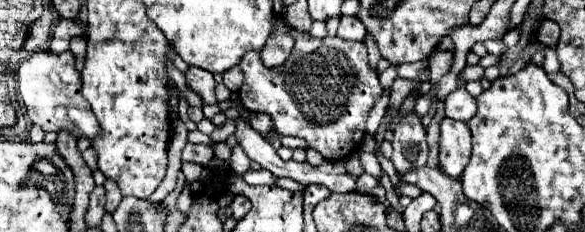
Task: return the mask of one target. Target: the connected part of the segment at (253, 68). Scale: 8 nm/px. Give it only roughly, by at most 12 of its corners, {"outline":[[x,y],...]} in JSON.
{"outline":[[363,41],[241,59],[245,109],[341,161],[381,97]]}

